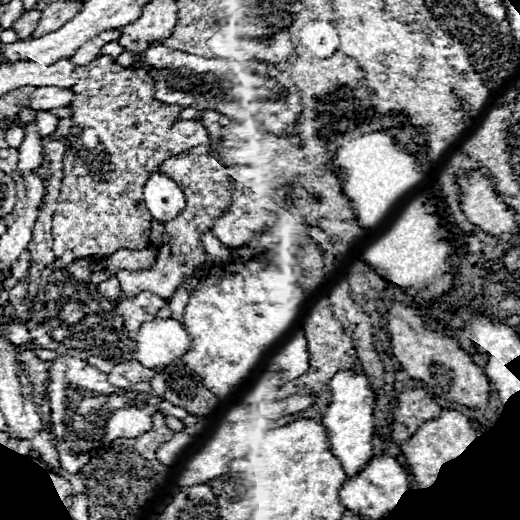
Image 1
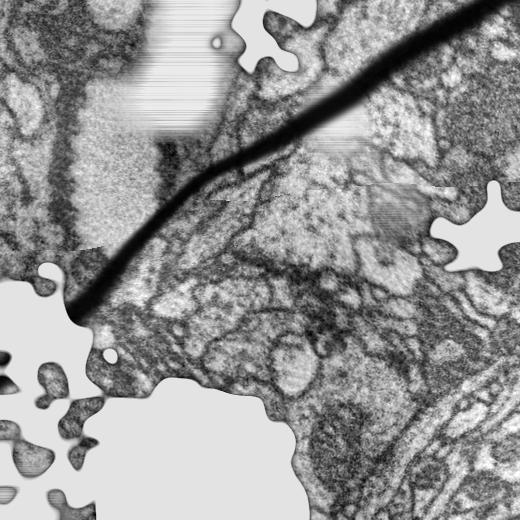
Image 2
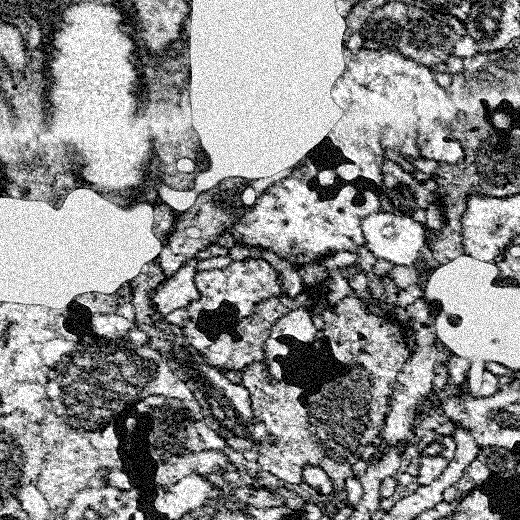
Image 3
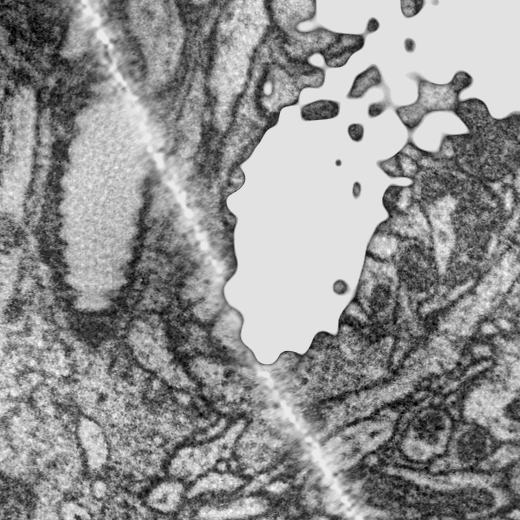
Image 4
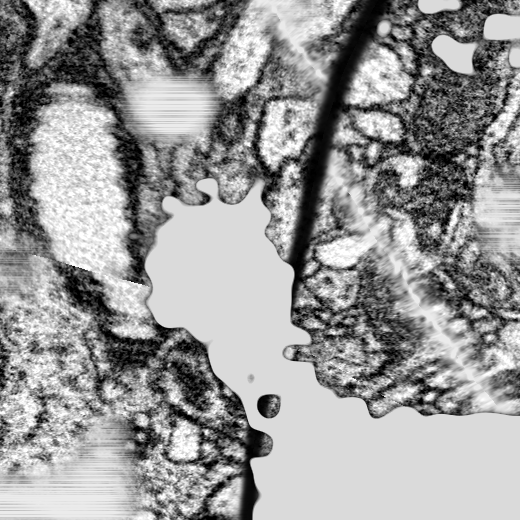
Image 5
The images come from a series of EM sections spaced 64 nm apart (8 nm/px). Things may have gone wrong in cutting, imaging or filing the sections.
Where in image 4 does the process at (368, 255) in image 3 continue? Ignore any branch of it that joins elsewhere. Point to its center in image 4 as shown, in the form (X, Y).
(376, 286)

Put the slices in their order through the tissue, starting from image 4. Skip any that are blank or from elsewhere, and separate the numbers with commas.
4, 5, 1, 2, 3

